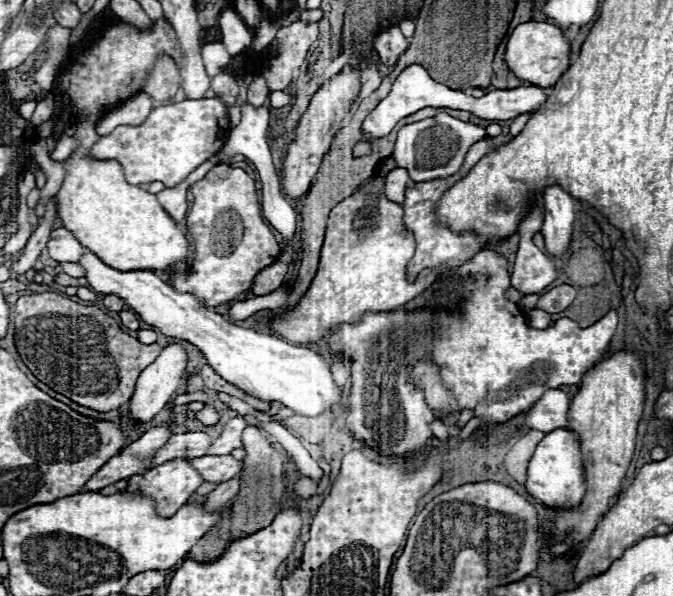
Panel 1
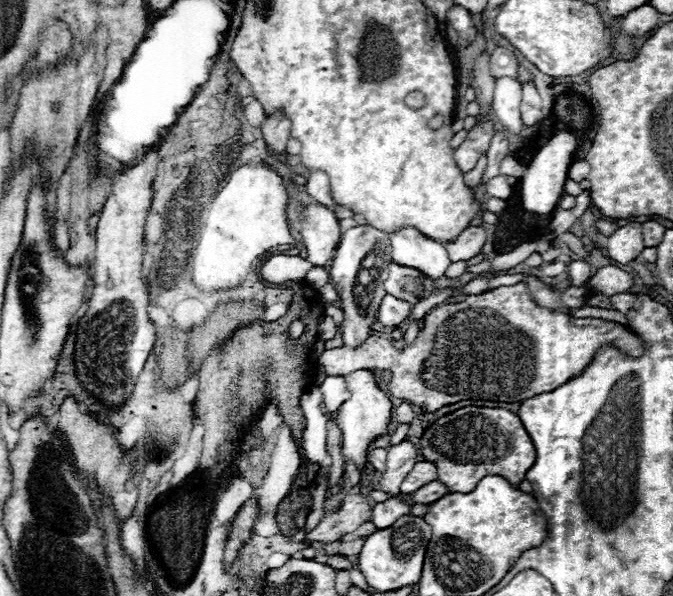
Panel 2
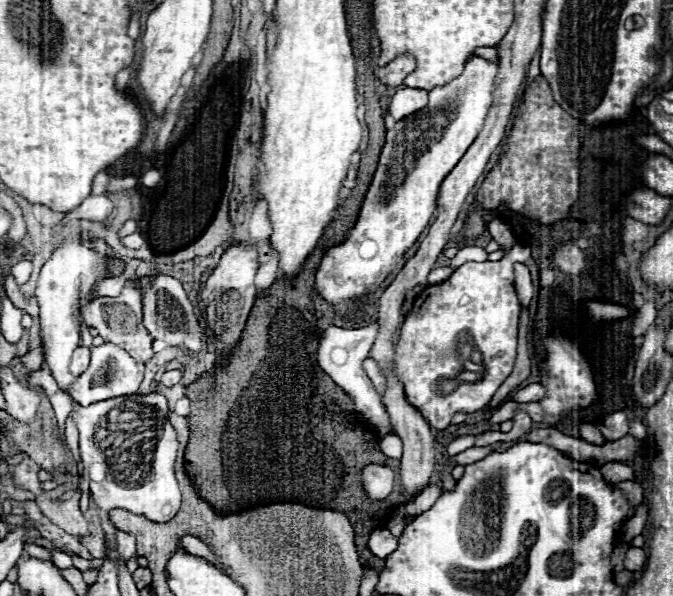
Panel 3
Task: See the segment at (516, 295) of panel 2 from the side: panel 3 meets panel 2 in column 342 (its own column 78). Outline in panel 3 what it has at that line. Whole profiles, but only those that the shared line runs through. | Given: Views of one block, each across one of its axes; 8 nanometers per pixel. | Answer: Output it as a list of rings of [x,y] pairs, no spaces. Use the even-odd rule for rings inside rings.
[[[86,346],[76,348],[72,354],[70,371],[74,376],[80,376],[90,364],[90,350]]]

